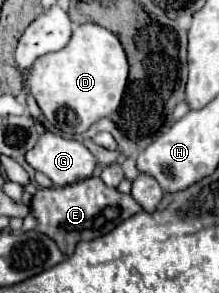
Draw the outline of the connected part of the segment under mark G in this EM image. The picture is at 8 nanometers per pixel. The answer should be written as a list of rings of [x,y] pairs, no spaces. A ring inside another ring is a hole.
[[[48,130],[26,154],[26,162],[36,172],[46,174],[54,186],[66,186],[90,178],[96,168],[96,158],[82,142]]]

